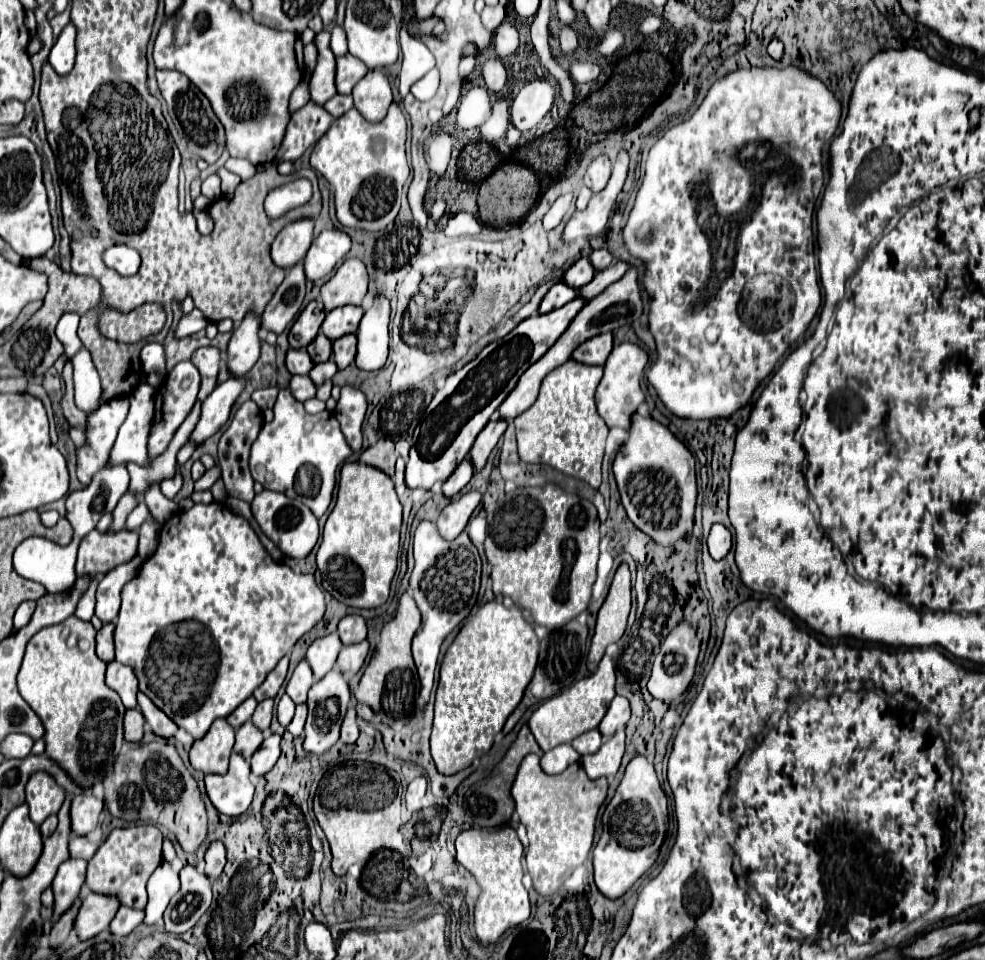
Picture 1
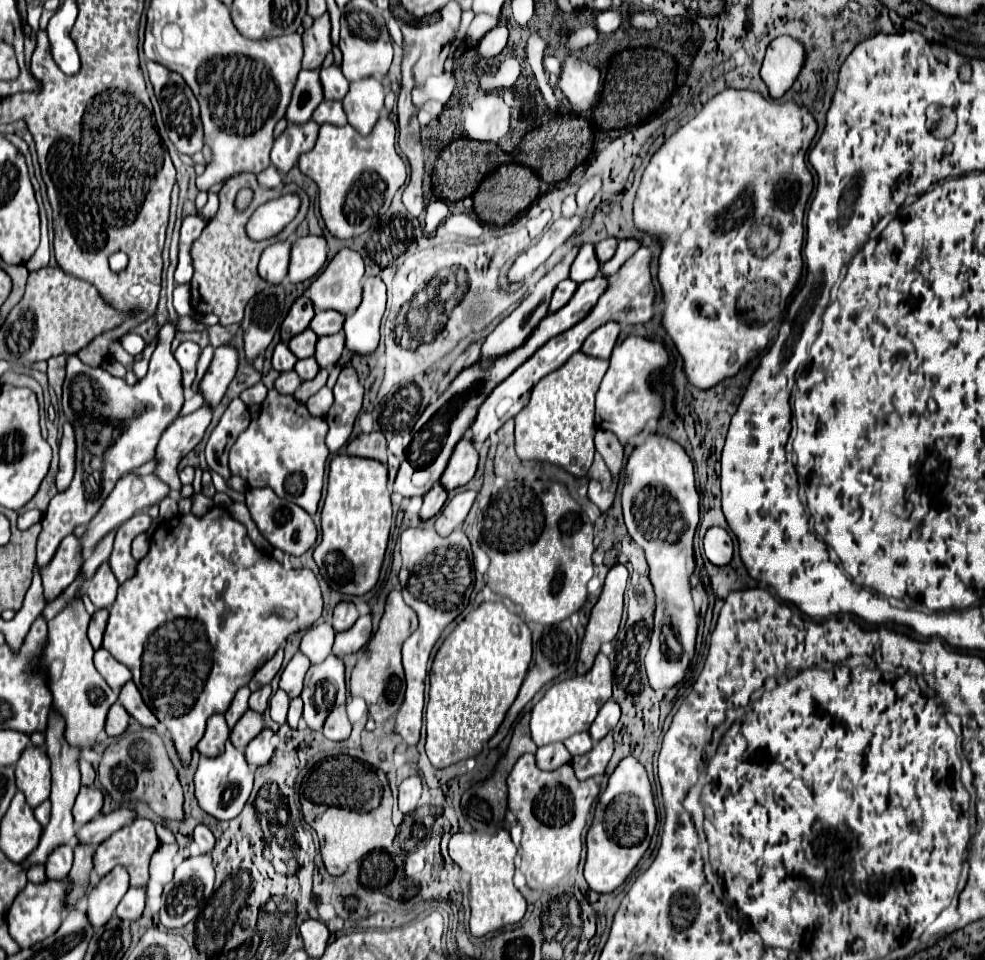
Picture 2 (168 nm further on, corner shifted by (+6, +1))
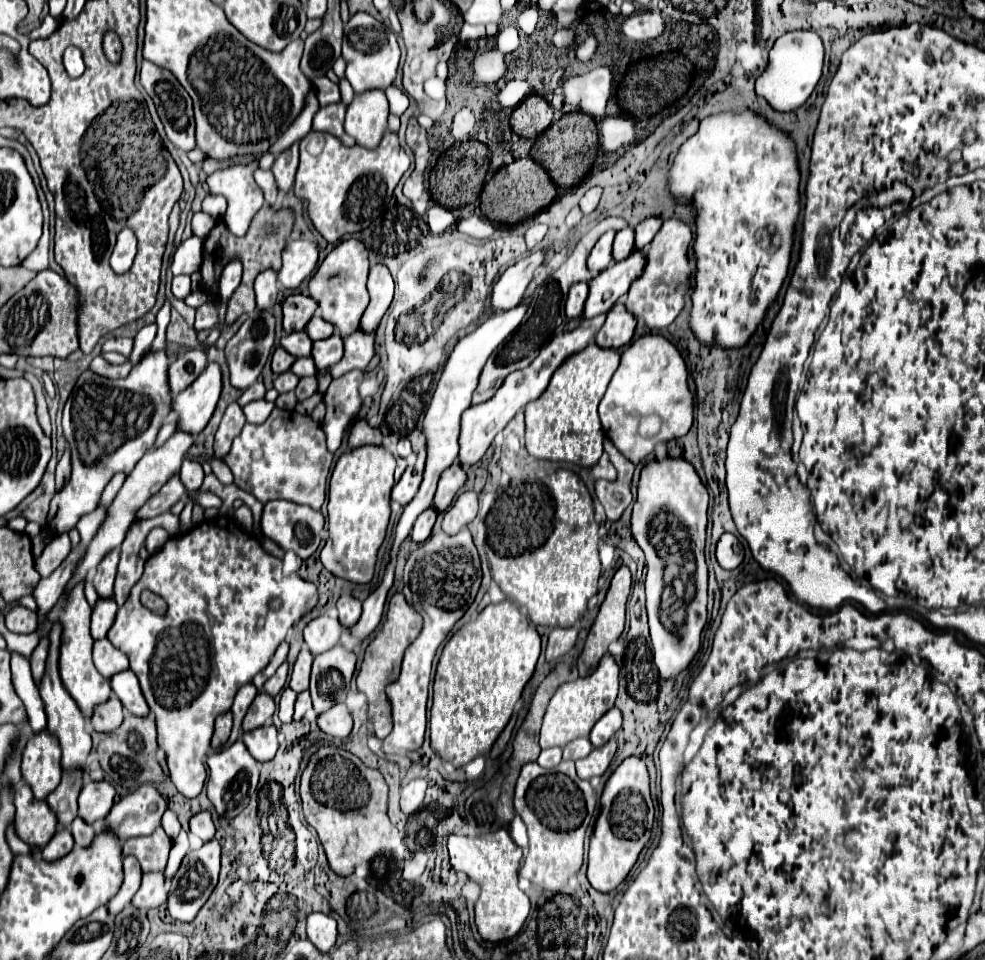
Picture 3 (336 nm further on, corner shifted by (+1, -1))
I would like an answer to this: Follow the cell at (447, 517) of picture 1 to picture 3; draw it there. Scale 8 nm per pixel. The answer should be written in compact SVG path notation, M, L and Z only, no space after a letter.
M476 491L460 493L444 513L442 531L448 535L456 535L476 517L476 513L478 513L478 493Z

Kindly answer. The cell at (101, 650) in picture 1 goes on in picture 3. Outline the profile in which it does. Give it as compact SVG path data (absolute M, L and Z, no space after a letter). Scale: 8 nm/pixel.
M98 599L94 611L92 611L92 637L104 639L110 631L116 615L116 601L114 599Z

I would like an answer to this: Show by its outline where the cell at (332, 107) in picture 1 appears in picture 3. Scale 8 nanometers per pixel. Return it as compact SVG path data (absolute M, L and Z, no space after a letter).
M344 103L320 107L318 113L314 115L312 129L314 131L328 131L328 133L336 135L344 145L354 145L356 143L354 137L350 137L344 131L344 113L346 113L346 105Z

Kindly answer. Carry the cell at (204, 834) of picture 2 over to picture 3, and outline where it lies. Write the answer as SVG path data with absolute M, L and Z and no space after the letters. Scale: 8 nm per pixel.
M208 811L204 813L198 813L190 819L190 833L189 841L190 848L200 848L208 841L214 839L214 823L212 823L212 817Z

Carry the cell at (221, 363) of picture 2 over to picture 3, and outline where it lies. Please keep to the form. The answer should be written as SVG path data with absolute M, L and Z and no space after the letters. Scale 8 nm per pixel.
M210 363L206 371L172 401L172 409L180 413L178 429L198 435L210 421L222 393L222 371L218 363Z

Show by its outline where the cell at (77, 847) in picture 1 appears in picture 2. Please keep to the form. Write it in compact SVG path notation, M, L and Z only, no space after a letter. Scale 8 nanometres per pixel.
M121 807L121 809L115 809L107 815L99 815L77 831L77 841L91 843L91 845L99 847L99 843L109 839L115 831L127 827L135 819L137 819L137 811L129 809L129 807Z

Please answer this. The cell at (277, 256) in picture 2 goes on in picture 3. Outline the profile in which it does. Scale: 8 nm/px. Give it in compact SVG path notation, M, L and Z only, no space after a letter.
M266 269L256 277L256 305L258 309L270 309L278 297L278 271Z

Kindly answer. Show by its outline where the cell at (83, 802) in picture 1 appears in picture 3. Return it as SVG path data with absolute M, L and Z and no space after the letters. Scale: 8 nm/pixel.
M88 781L78 797L78 815L88 823L100 823L114 805L114 787L108 781Z

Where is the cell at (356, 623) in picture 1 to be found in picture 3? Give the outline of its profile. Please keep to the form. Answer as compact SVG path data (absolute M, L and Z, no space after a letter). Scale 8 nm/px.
M342 595L338 599L338 613L340 613L340 625L344 629L350 629L352 625L356 625L356 621L360 619L362 613L362 603L350 595Z

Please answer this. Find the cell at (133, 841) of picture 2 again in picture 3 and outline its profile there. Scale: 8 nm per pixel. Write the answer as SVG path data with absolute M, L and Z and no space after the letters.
M156 829L156 833L146 835L146 837L134 837L128 839L122 847L122 857L134 855L140 861L142 873L152 873L156 869L164 871L168 851L170 851L172 841L164 833L164 829Z

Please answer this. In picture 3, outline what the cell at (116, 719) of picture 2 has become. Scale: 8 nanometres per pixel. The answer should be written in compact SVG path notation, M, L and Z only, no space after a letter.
M112 695L104 705L96 707L94 711L94 717L92 717L92 723L94 723L94 729L100 731L100 733L112 733L116 731L124 721L124 715L122 715L122 703L116 695Z

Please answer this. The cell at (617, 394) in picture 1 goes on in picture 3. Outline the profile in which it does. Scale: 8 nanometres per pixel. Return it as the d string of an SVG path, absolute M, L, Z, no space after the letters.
M644 335L622 351L620 367L616 369L608 385L608 391L602 397L598 411L600 411L602 429L610 437L610 441L616 445L616 449L632 463L640 463L640 459L652 453L658 441L670 441L688 433L694 419L692 407L694 407L694 397L688 389L688 371L686 371L686 363L682 355L666 337Z

